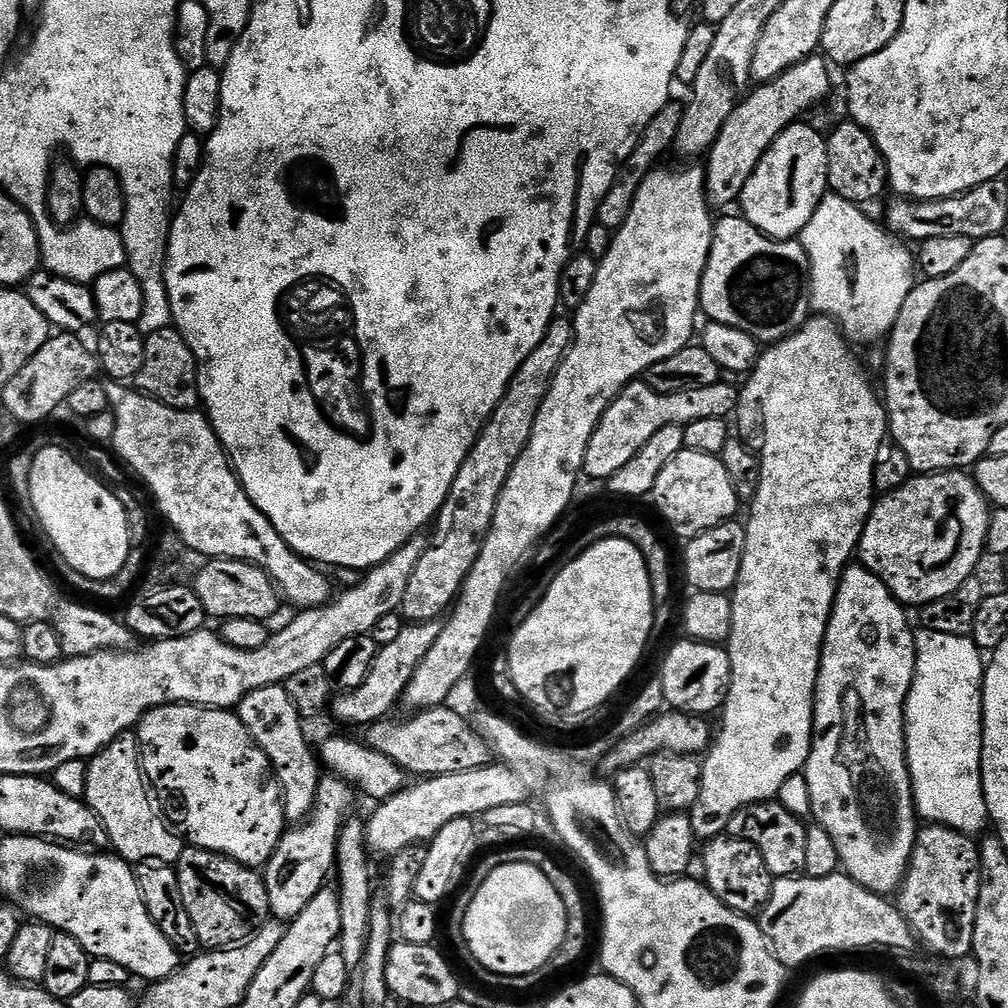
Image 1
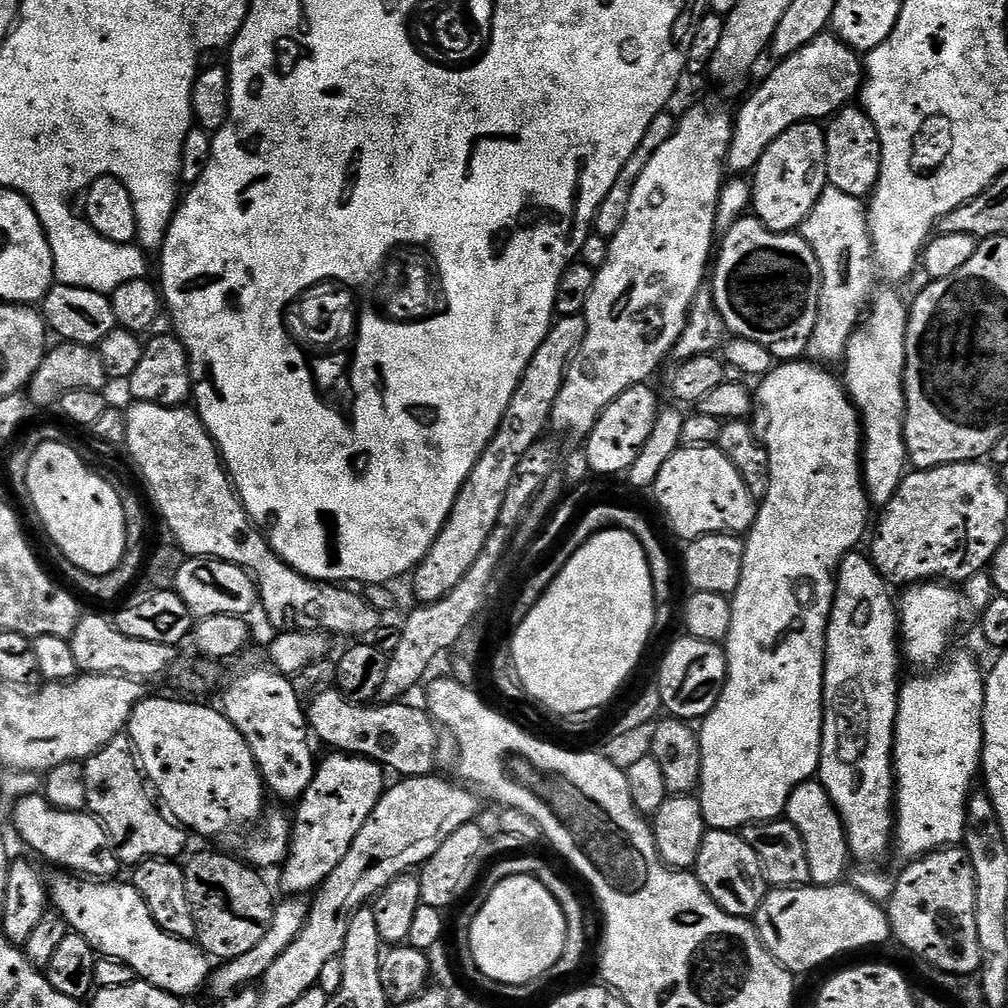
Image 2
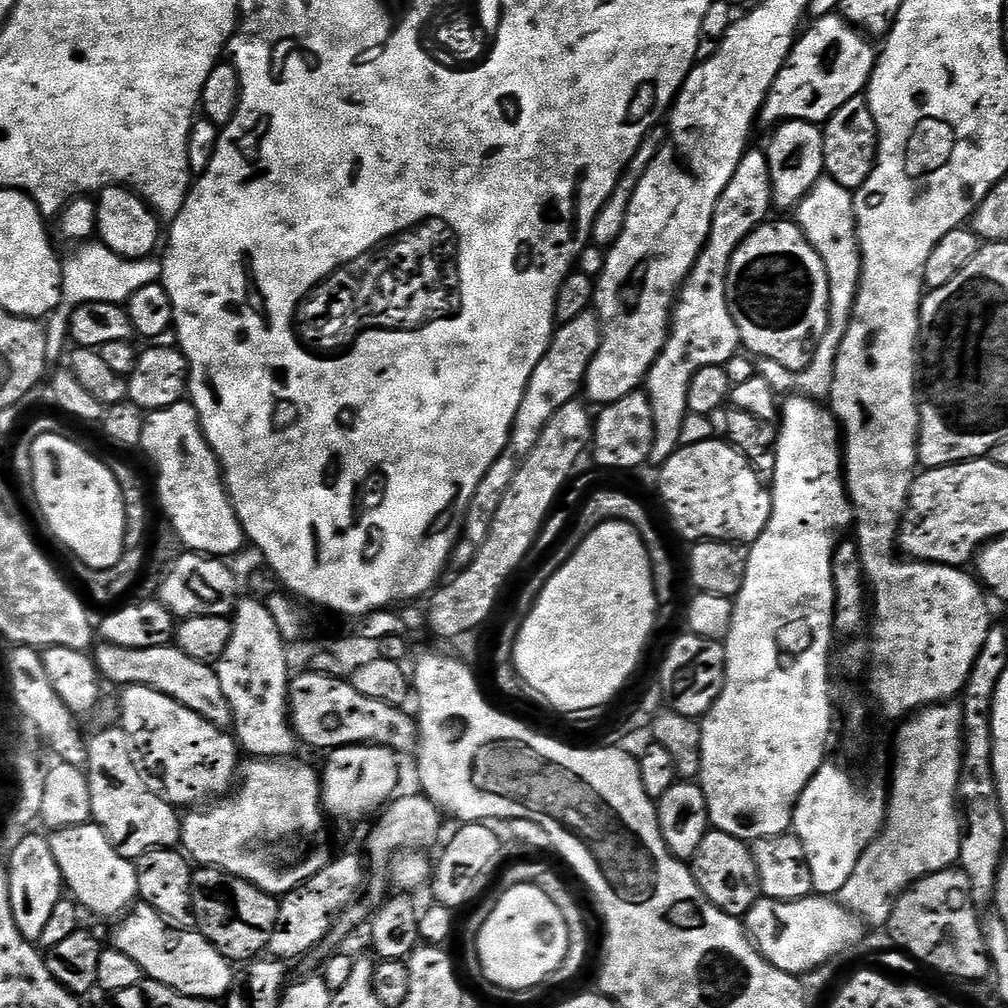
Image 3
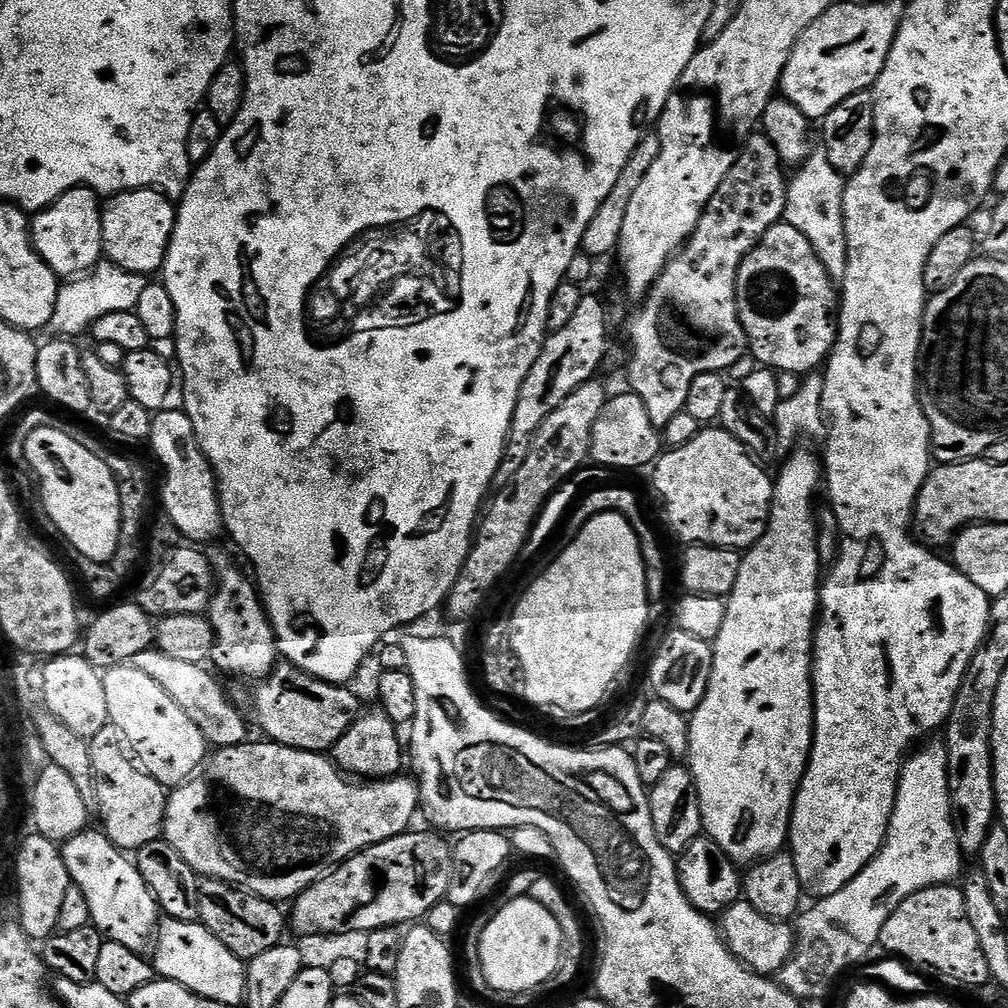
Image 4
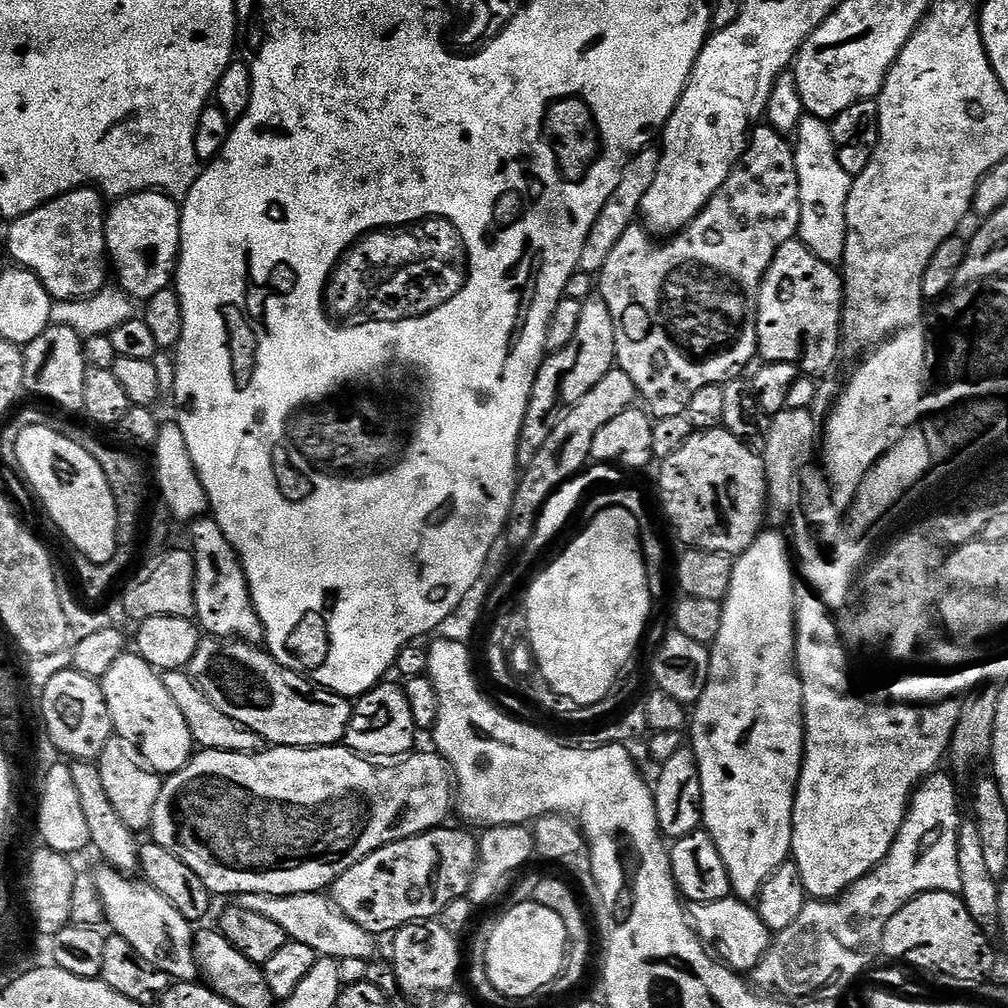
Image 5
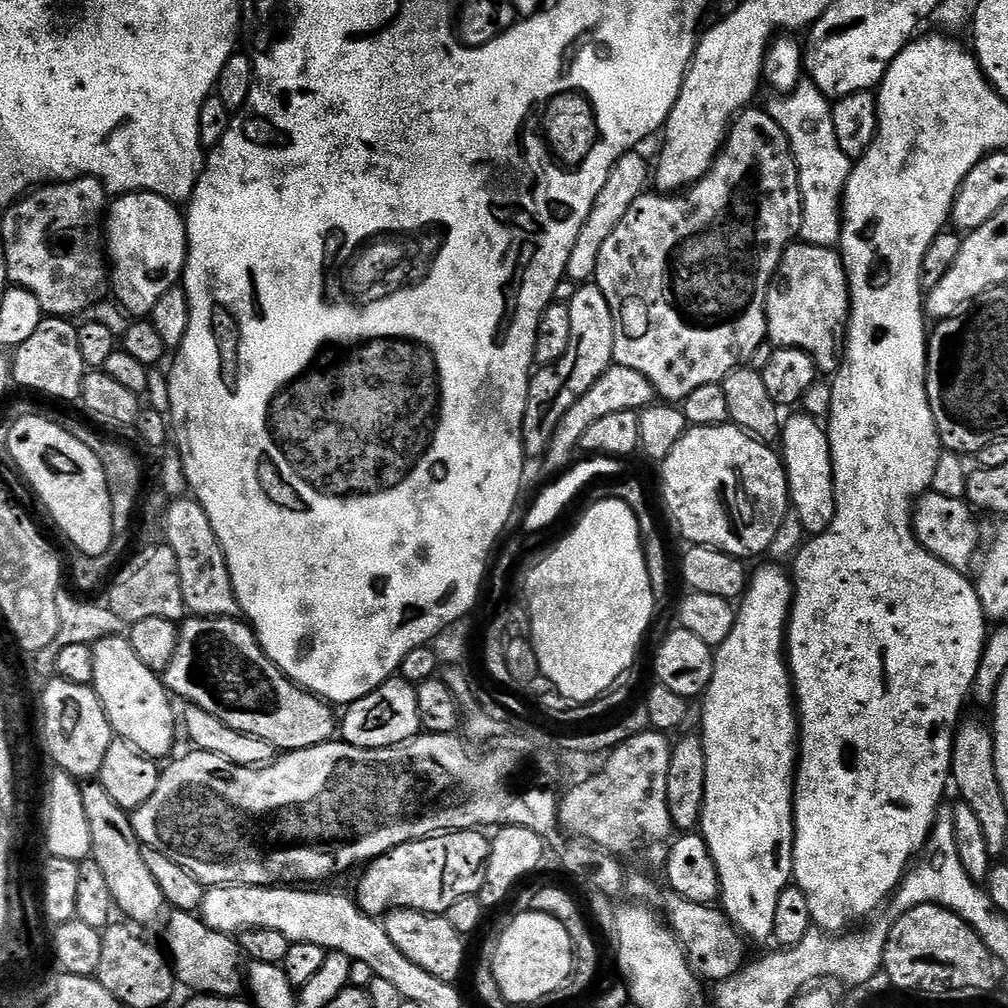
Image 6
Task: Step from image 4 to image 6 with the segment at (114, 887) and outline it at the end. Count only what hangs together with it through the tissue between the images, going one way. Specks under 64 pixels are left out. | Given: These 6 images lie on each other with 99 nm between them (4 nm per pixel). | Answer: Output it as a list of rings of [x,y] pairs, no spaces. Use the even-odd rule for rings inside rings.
[[[173,911],[167,917],[167,924],[168,933],[164,936],[168,943],[166,952],[176,979],[183,987],[185,984],[186,987],[193,988],[193,993],[210,996],[236,998],[241,995],[246,984],[242,975],[242,964],[240,968],[242,953],[239,943],[229,933],[210,930],[210,926],[206,926],[199,915],[191,912]]]

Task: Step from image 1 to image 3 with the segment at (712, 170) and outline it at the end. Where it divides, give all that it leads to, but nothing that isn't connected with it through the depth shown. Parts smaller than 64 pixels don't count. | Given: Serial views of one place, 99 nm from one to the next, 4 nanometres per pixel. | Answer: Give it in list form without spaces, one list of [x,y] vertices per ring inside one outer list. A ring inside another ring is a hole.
[[[839,14],[821,16],[813,19],[811,23],[812,28],[803,29],[802,35],[792,46],[792,53],[788,55],[787,62],[774,78],[768,96],[760,107],[758,115],[760,124],[779,126],[786,120],[805,120],[811,124],[823,125],[824,121],[829,120],[834,114],[834,110],[842,106],[842,102],[850,102],[850,98],[861,95],[867,89],[878,55],[877,49],[875,47],[872,49],[873,41],[861,35]]]

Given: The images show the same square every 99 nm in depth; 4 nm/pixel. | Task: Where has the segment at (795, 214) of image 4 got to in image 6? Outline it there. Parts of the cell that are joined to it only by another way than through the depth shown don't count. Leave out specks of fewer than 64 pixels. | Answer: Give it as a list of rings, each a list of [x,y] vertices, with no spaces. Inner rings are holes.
[[[802,82],[794,91],[777,95],[772,99],[776,100],[766,104],[766,111],[774,118],[774,122],[778,122],[778,126],[782,126],[792,147],[792,157],[796,159],[798,182],[804,207],[799,239],[805,244],[813,244],[819,248],[835,249],[840,243],[844,188],[848,185],[848,176],[852,172],[853,161],[849,160],[846,154],[842,154],[842,146],[838,146],[838,138],[834,134],[834,122],[832,121],[832,104],[829,97],[822,95],[811,82]]]

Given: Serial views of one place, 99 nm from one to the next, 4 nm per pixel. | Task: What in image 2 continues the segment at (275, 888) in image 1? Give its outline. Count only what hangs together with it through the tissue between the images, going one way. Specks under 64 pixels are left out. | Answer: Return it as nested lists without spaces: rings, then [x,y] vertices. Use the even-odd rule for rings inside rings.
[[[328,754],[316,765],[316,773],[306,790],[306,794],[295,805],[296,816],[292,820],[292,843],[288,845],[288,857],[284,859],[280,872],[280,888],[288,896],[300,896],[313,893],[323,884],[324,879],[334,874],[334,866],[346,858],[346,850],[354,846],[354,838],[358,838],[358,830],[366,826],[366,818],[378,806],[380,796],[386,787],[385,769],[375,760],[367,760],[365,756],[351,754]]]

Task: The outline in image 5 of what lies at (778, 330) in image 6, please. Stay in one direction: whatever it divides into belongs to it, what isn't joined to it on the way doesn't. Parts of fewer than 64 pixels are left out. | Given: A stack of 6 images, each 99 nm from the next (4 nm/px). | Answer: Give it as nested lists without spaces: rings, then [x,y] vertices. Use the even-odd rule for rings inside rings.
[[[788,238],[777,247],[760,282],[756,299],[756,347],[761,361],[790,362],[801,373],[820,378],[836,364],[836,355],[842,352],[842,313],[844,285],[842,276],[833,265],[818,258],[799,238]]]

